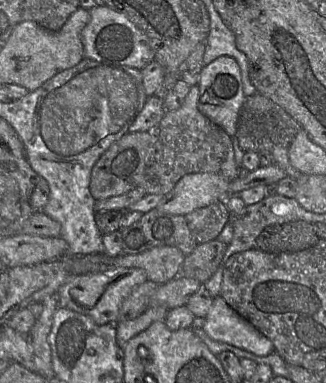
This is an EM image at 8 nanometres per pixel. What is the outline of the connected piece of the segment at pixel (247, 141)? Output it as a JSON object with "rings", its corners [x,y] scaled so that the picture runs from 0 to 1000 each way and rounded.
{"rings":[[[782,243],[755,253],[742,272],[724,360],[748,399],[779,397],[825,405],[840,420],[840,431],[862,439],[883,462],[908,470],[923,452],[890,426],[887,384],[923,339],[920,324],[868,282],[794,243]]]}

